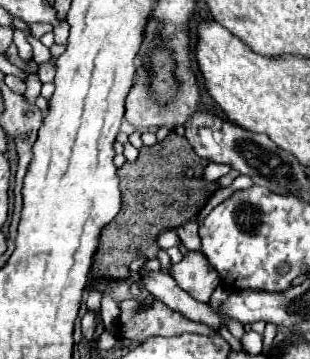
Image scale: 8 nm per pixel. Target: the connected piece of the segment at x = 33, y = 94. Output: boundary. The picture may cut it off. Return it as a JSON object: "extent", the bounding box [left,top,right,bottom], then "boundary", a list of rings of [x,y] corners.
{"extent":[25,73,41,103],"boundary":[[[31,73],[29,77],[27,77],[27,91],[25,91],[25,97],[27,97],[27,101],[29,103],[35,103],[35,99],[37,99],[37,95],[39,95],[39,91],[41,91],[41,81],[39,81],[39,75],[37,73]]]}

